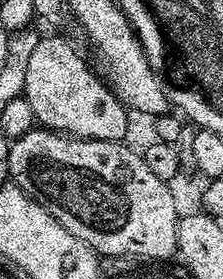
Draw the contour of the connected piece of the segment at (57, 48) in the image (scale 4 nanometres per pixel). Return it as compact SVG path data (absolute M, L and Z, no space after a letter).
M46 34L40 38L38 45L34 45L30 62L26 64L26 85L22 97L30 101L30 109L34 111L36 122L41 128L59 131L78 139L97 139L111 143L125 138L123 135L128 131L129 112L103 78L93 68L92 71L88 68L87 61L66 40Z

